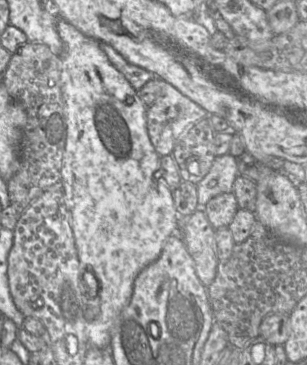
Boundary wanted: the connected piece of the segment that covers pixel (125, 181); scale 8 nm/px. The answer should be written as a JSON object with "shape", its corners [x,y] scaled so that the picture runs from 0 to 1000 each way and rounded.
{"shape":[[[186,44],[186,85],[208,123],[199,156],[199,252],[212,288],[212,323],[218,329],[218,381],[202,438],[199,496],[208,518],[212,559],[231,589],[231,622],[244,655],[254,710],[264,721],[264,748],[300,748],[316,759],[326,816],[326,855],[316,868],[280,888],[293,948],[326,956],[355,956],[362,904],[375,877],[397,849],[420,833],[433,803],[433,781],[446,753],[482,726],[515,710],[528,690],[534,663],[557,644],[586,630],[586,595],[580,592],[564,553],[560,523],[547,515],[531,488],[508,488],[508,471],[521,460],[521,427],[492,392],[479,353],[479,290],[450,266],[446,249],[417,219],[355,167],[349,151],[326,129],[326,112],[293,104],[261,88],[235,66]]]}

